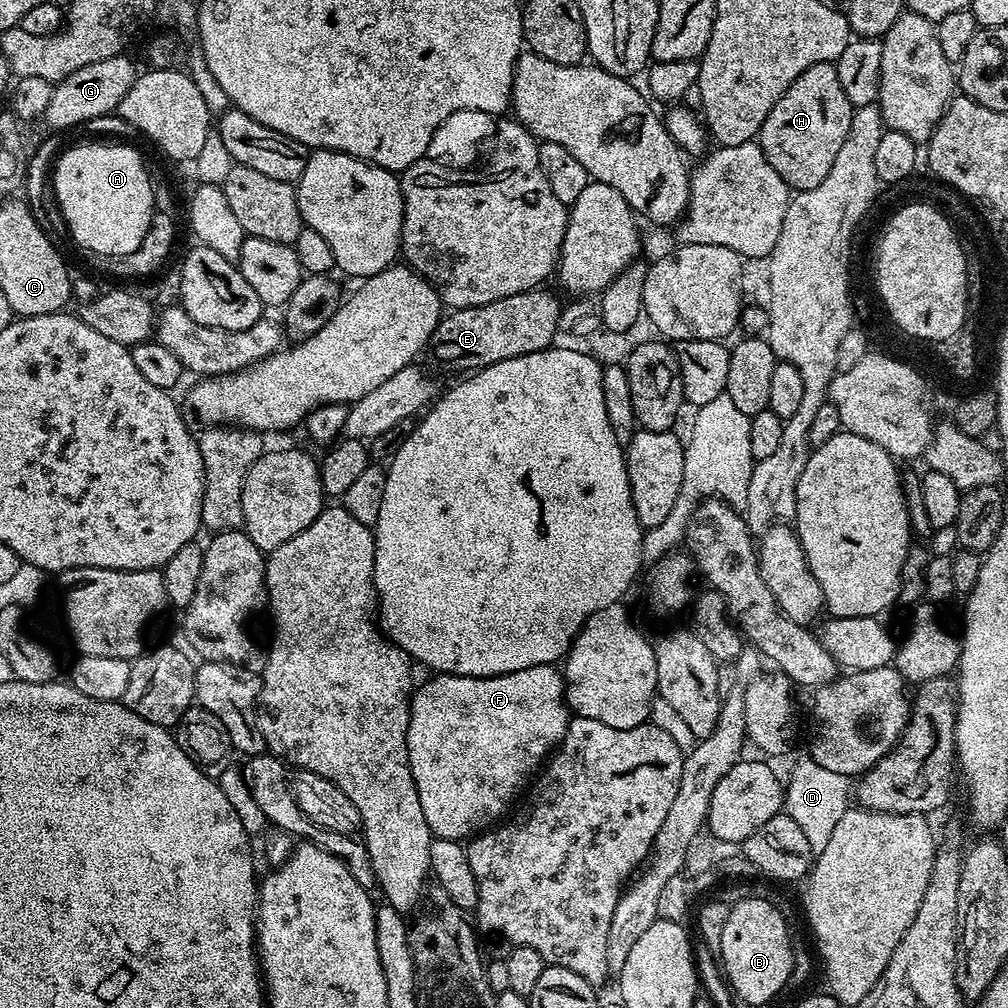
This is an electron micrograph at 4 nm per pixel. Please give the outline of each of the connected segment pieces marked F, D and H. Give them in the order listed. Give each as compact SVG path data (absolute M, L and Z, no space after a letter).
M551 664L530 666L526 670L514 670L501 676L450 676L436 674L424 685L417 687L410 697L408 709L408 752L409 768L418 790L419 801L425 814L426 822L433 837L438 840L467 841L469 838L495 825L505 815L508 807L513 807L512 799L521 795L520 787L529 783L528 775L535 773L549 759L550 753L559 745L560 739L566 734L570 719L570 709L564 698L564 678L559 667Z
M810 758L798 761L788 780L786 778L785 815L801 827L802 834L806 836L806 842L809 843L813 855L819 855L830 842L830 836L838 824L838 819L842 818L842 814L848 810L851 788L849 777L823 769Z
M835 63L810 66L790 82L786 94L782 94L770 114L766 114L758 137L766 162L778 170L789 189L814 190L814 186L830 174L830 166L834 166L834 158L838 158L838 150L842 150L842 142L846 142L850 134L853 111L846 90L842 90L842 82L838 82Z

